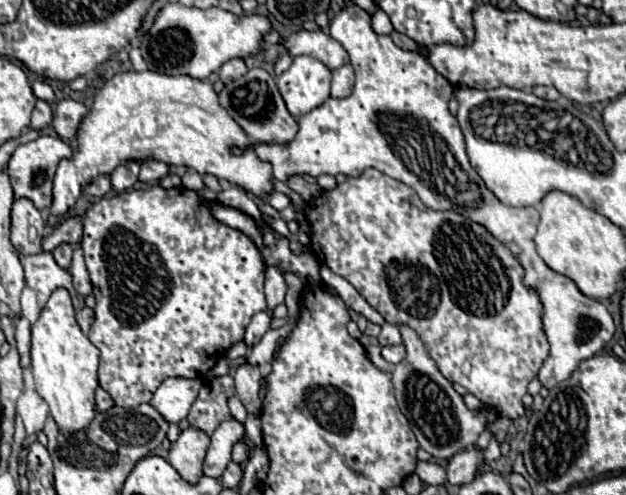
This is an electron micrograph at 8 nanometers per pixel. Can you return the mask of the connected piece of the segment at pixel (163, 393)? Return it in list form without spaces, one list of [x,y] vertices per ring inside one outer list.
[[[168,378],[154,392],[150,404],[162,414],[166,422],[180,422],[188,416],[192,402],[202,388],[202,380],[186,378]]]

